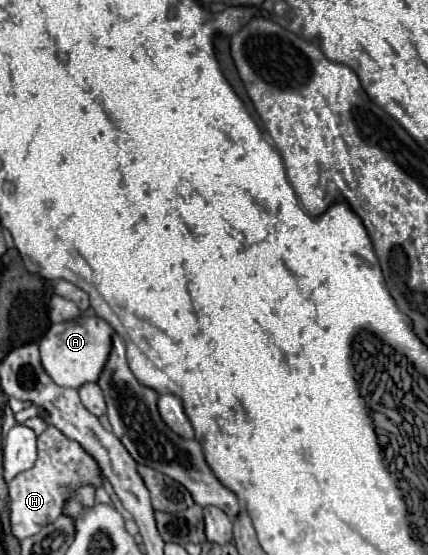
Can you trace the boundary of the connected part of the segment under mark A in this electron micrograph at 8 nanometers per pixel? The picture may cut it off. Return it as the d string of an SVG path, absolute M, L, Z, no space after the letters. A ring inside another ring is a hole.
M80 316L70 322L50 326L46 336L40 340L42 366L48 376L64 388L80 388L88 382L96 382L112 350L112 326L100 316Z

